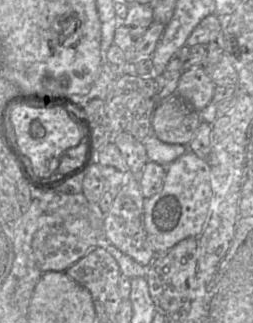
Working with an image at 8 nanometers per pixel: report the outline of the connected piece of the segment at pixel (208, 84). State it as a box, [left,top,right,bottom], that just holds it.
[176,67,215,111]

